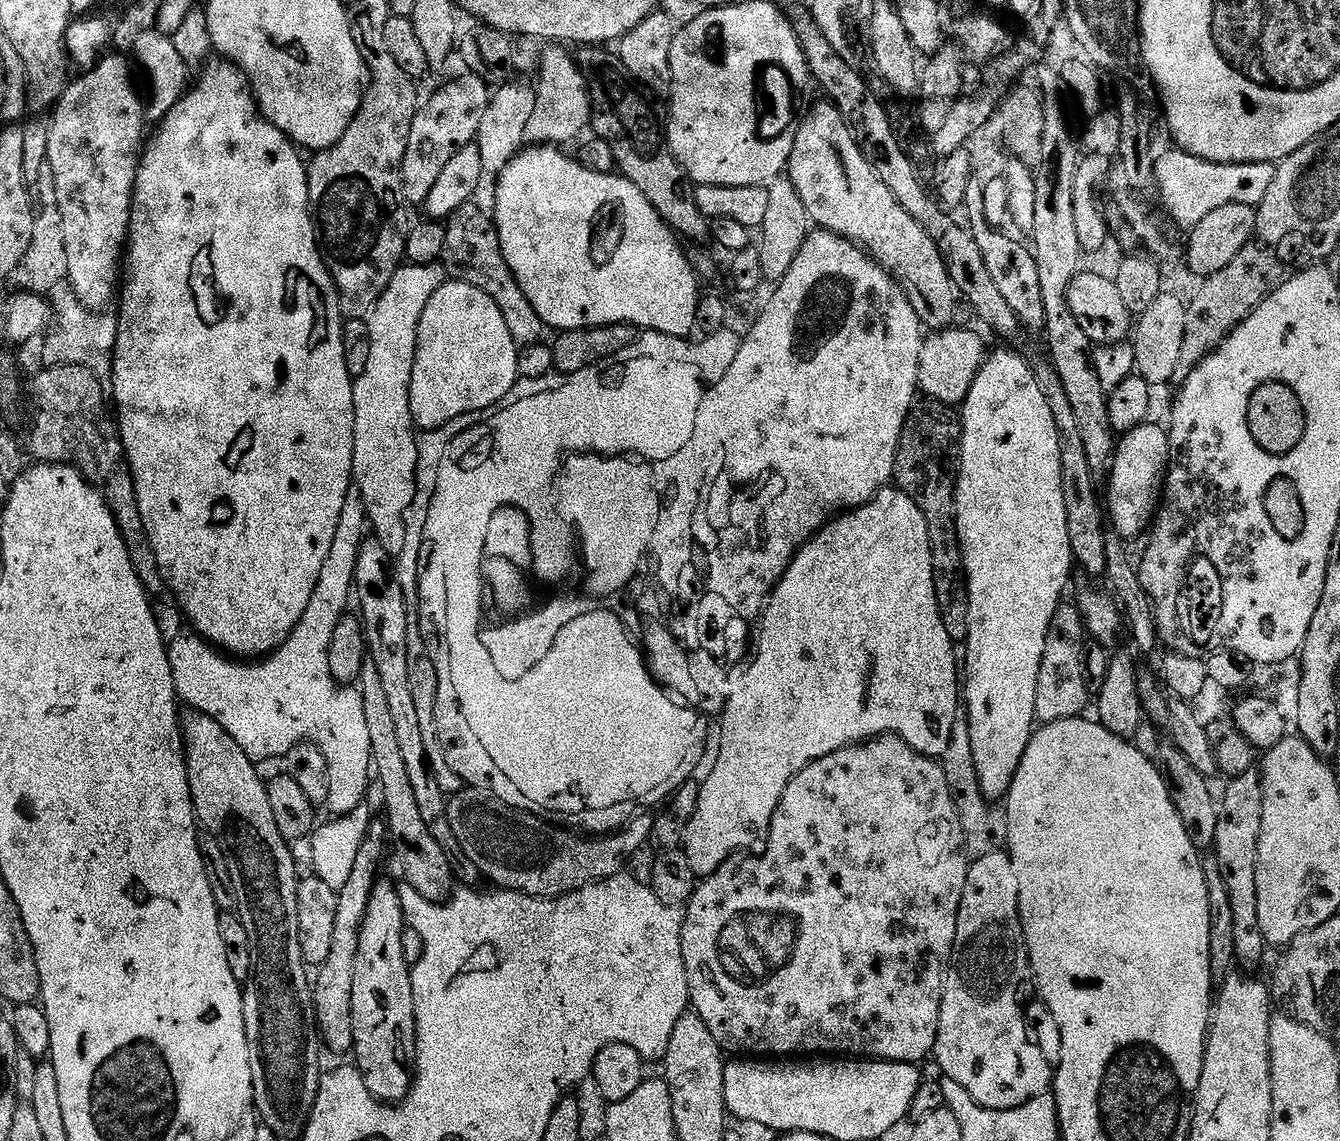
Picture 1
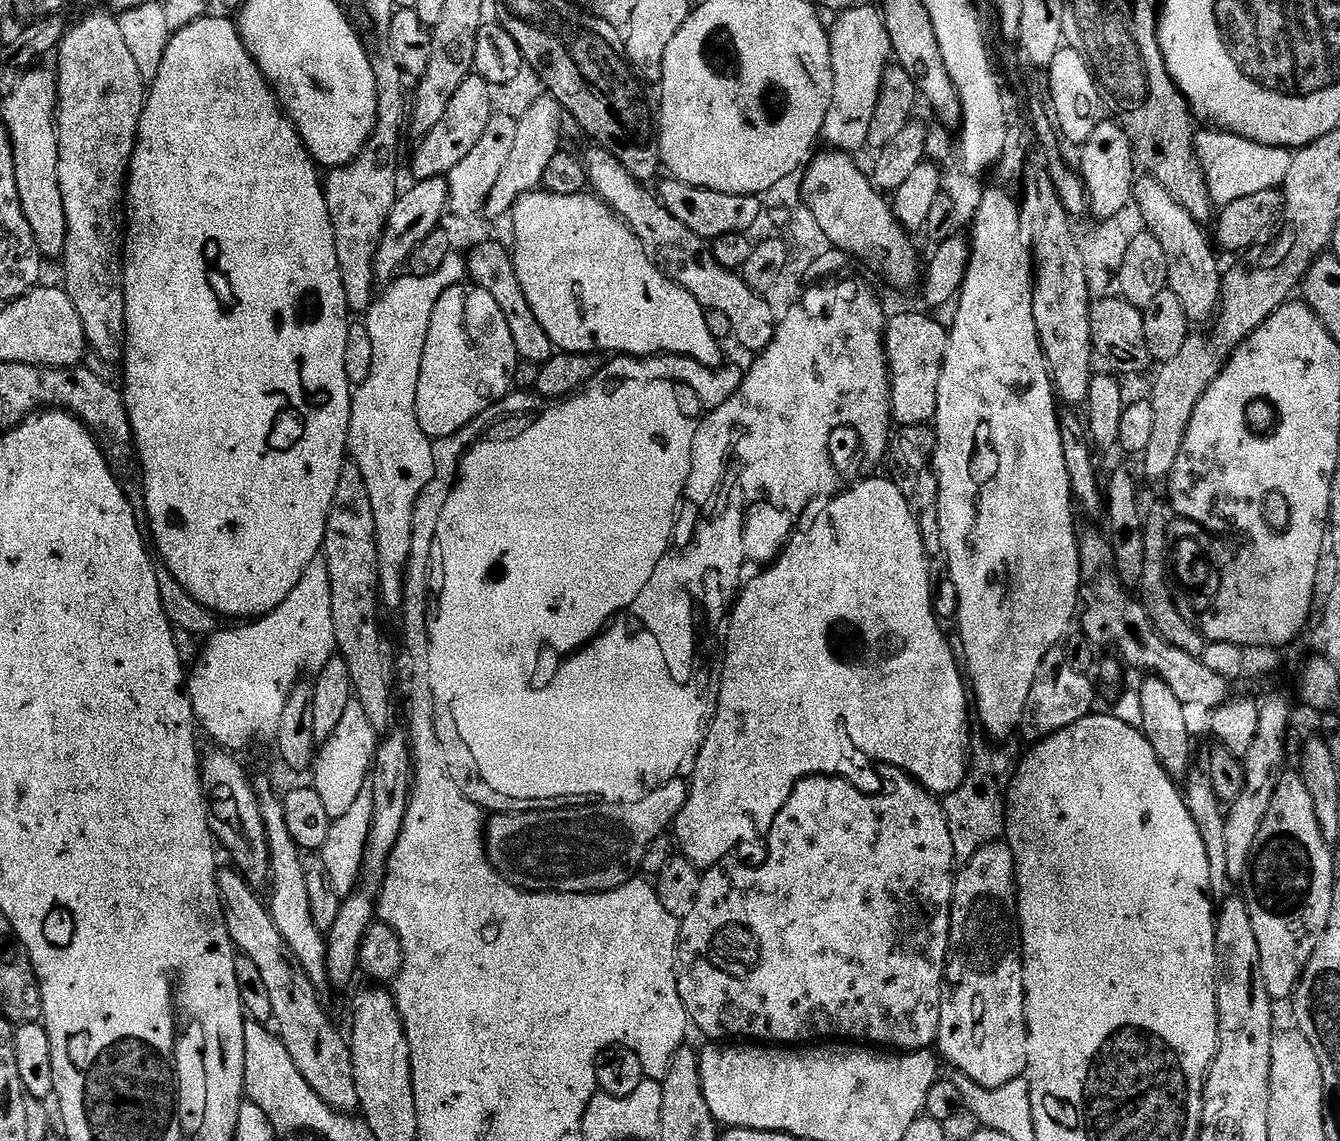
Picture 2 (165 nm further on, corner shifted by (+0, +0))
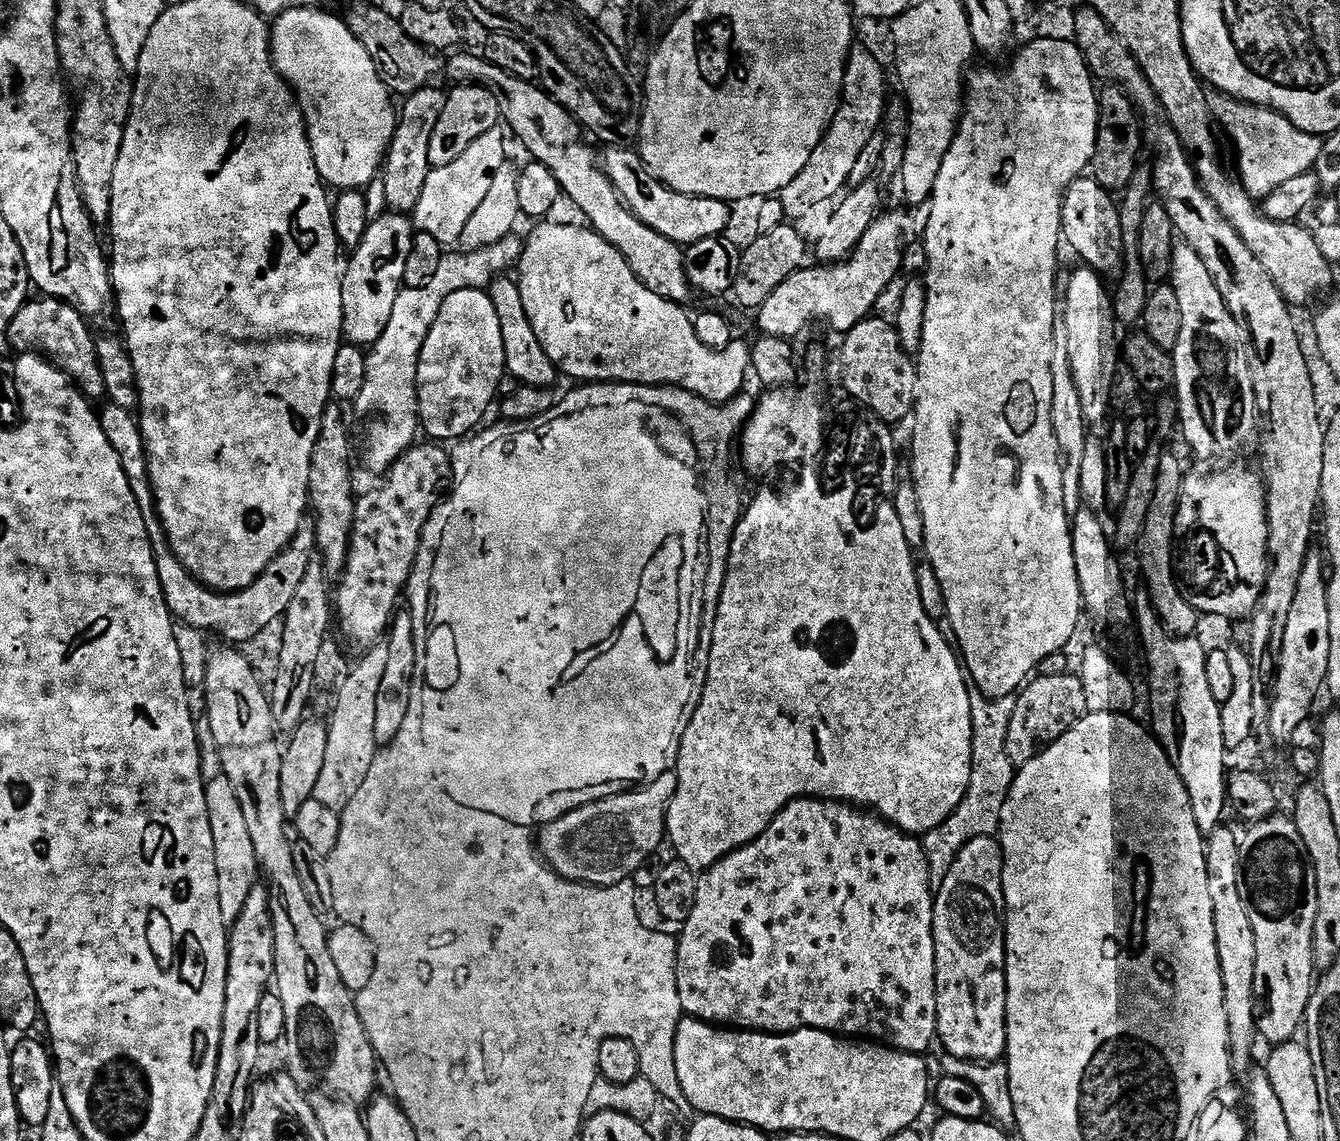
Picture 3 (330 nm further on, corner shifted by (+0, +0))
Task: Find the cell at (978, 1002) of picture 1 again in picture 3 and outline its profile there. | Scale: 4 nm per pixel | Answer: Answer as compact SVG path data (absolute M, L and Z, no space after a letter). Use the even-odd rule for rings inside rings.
M996 836L974 838L974 842L966 842L954 858L954 866L950 866L950 874L946 874L946 882L935 889L932 905L934 906L934 950L936 951L936 1034L939 1043L944 1043L943 1051L949 1056L957 1056L963 1060L979 1060L982 1064L1000 1062L1005 1059L1008 1050L1006 1038L1006 946L1004 945L1004 887L1002 886L1002 870L1004 869L1004 851Z

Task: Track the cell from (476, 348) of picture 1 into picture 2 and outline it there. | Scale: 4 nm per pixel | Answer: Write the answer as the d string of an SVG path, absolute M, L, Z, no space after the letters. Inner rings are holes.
M471 282L446 290L442 298L438 298L438 306L434 306L434 314L430 314L426 350L422 350L422 374L418 374L416 399L418 426L422 426L433 442L458 434L468 423L474 422L474 418L478 418L490 406L499 404L513 391L512 379L521 363L510 326L506 326L506 317L502 315L502 310L498 310L498 302L494 302L486 290Z

